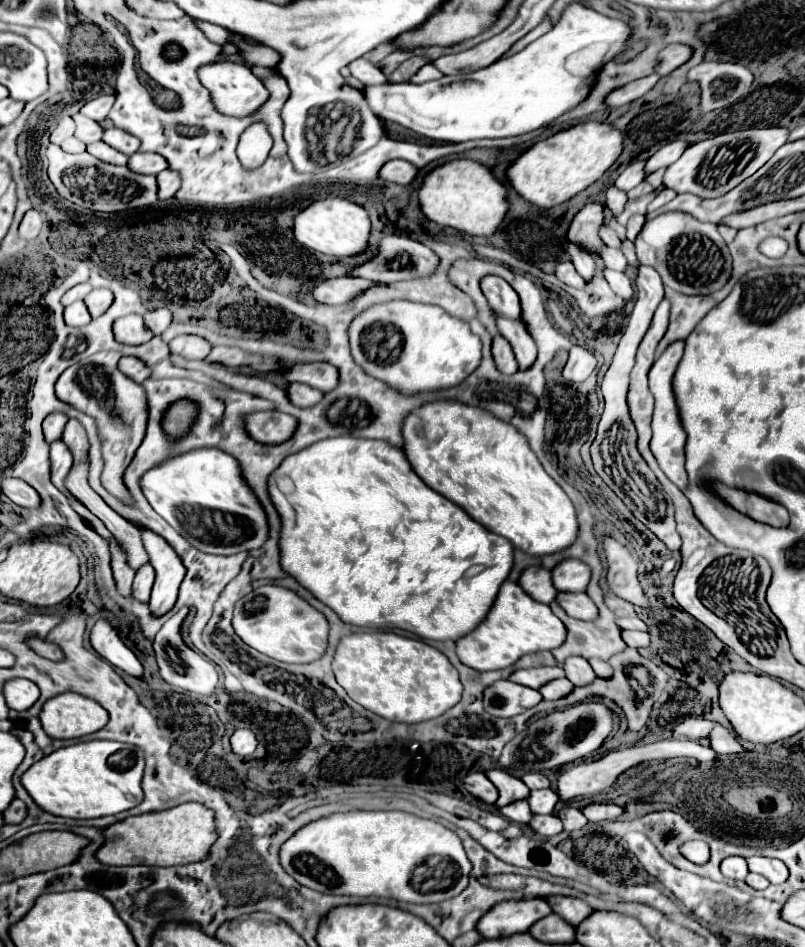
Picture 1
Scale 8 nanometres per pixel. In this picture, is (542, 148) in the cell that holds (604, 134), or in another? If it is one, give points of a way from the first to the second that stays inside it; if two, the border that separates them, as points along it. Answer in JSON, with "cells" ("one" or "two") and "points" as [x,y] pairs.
{"cells":"one","points":[[575,152]]}

